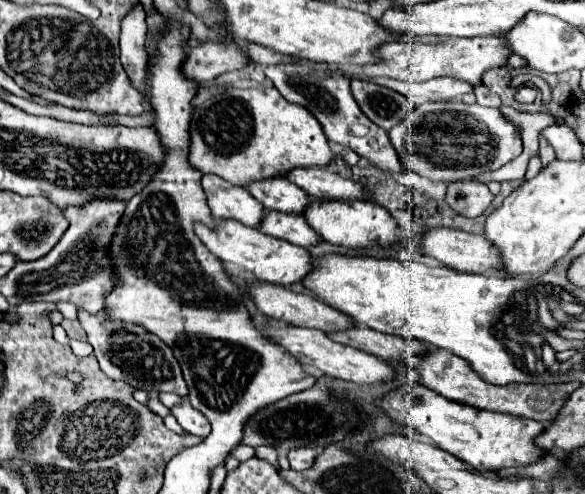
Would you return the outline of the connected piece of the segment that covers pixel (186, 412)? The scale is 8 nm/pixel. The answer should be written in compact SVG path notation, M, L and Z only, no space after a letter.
M184 400L180 406L172 408L172 414L188 434L194 434L200 438L206 438L210 434L210 422L204 418L204 414L200 414L196 408L192 408L188 400Z

